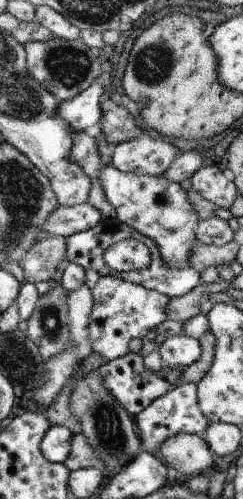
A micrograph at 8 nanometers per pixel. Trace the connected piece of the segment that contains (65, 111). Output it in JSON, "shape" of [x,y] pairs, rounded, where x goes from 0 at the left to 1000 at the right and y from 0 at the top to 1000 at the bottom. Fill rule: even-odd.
{"shape":[[[407,160],[313,194],[251,202],[235,212],[235,230],[276,242],[300,269],[346,267],[354,257],[416,244],[420,218],[412,196],[436,182],[436,166]]]}

